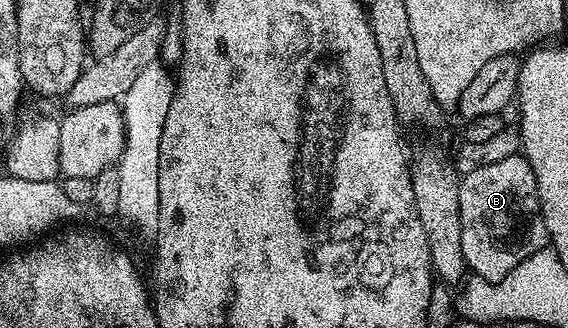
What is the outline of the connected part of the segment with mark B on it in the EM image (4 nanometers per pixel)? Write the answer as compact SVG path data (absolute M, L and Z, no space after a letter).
M522 153L505 156L497 164L485 164L485 168L473 168L473 172L462 175L459 183L461 204L461 252L465 252L465 264L471 274L481 276L490 282L500 282L533 252L548 245L549 239L543 213L539 207L537 180L533 168Z

